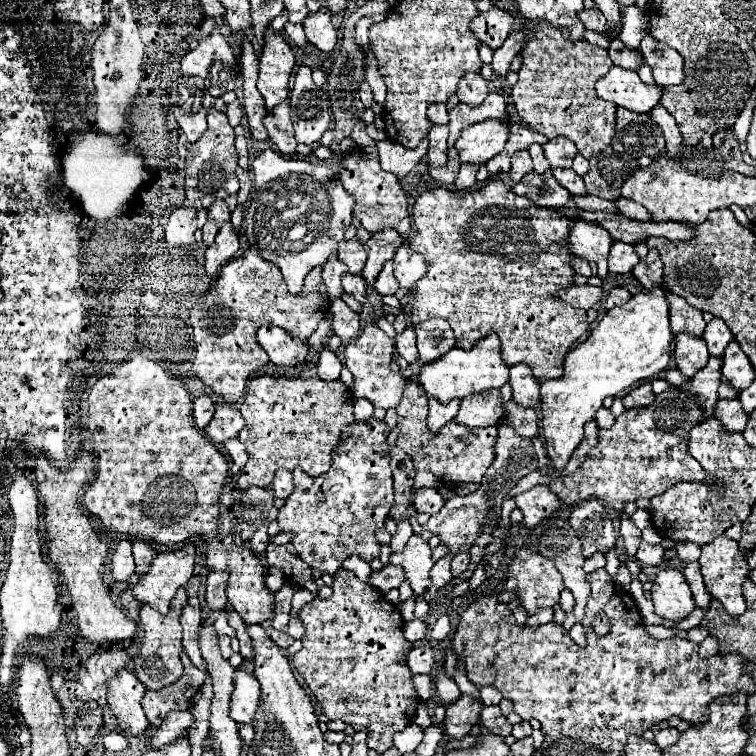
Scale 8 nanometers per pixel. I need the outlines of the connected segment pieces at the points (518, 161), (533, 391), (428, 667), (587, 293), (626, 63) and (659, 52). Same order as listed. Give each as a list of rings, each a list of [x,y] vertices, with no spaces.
[[[526,150],[516,152],[512,156],[512,168],[510,168],[512,182],[520,182],[530,170],[532,170],[532,158],[530,158],[530,154]]]
[[[526,364],[510,366],[510,386],[512,400],[522,408],[534,408],[540,400],[540,384],[536,382],[532,370]]]
[[[414,646],[408,654],[408,666],[414,674],[430,674],[434,666],[434,656],[428,646]]]
[[[572,284],[570,288],[562,290],[560,296],[562,296],[562,300],[566,300],[566,304],[570,304],[574,308],[588,310],[604,298],[604,292],[602,292],[602,288],[596,288],[596,286],[590,286],[590,284],[584,284],[584,286]]]
[[[612,40],[608,52],[610,52],[610,58],[612,58],[612,62],[616,66],[630,68],[630,70],[636,70],[640,66],[640,54],[638,54],[638,50],[626,48],[620,40]]]
[[[650,34],[642,38],[640,52],[646,58],[646,62],[652,68],[652,76],[656,84],[660,86],[670,86],[670,84],[680,84],[684,78],[684,60],[682,56],[662,44],[660,40],[654,40]]]

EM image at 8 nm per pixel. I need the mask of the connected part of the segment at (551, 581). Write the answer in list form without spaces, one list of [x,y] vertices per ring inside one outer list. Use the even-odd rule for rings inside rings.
[[[518,548],[518,550],[516,550],[514,558],[512,558],[510,564],[508,564],[508,578],[506,578],[504,590],[514,592],[514,594],[518,596],[520,606],[526,610],[528,616],[536,614],[538,608],[556,606],[562,588],[564,588],[562,576],[560,576],[560,572],[556,570],[556,566],[554,566],[552,560],[544,558],[544,556],[538,554],[538,552],[526,550],[526,548]]]

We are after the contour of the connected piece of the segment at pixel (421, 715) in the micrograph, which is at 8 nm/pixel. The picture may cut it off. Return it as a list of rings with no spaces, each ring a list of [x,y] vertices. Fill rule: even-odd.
[[[420,702],[418,710],[416,710],[416,718],[414,718],[414,722],[416,722],[420,728],[426,728],[426,726],[432,724],[430,714],[428,714],[428,708],[426,708],[426,702]]]

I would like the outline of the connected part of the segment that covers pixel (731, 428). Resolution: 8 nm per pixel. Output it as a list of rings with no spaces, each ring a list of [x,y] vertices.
[[[718,400],[714,408],[714,418],[720,420],[726,432],[742,432],[748,422],[748,416],[742,412],[738,400]]]

